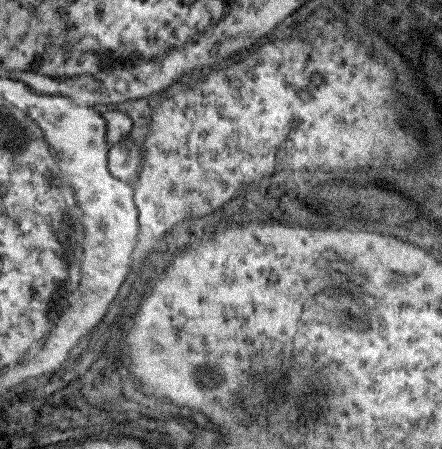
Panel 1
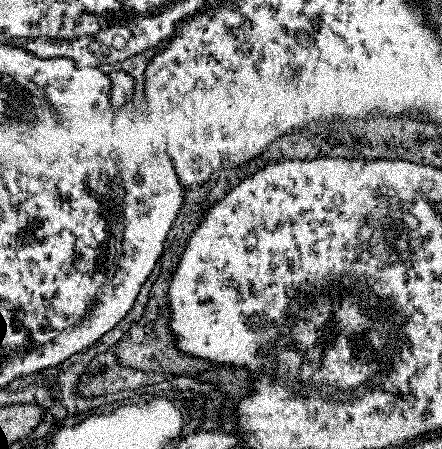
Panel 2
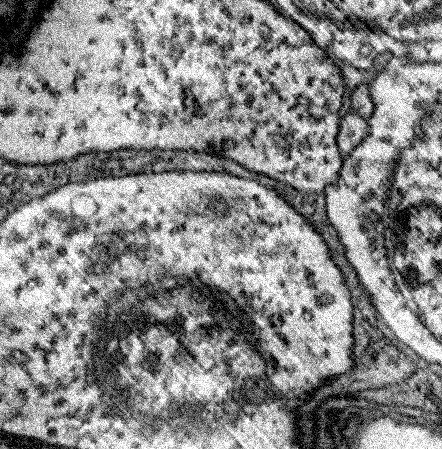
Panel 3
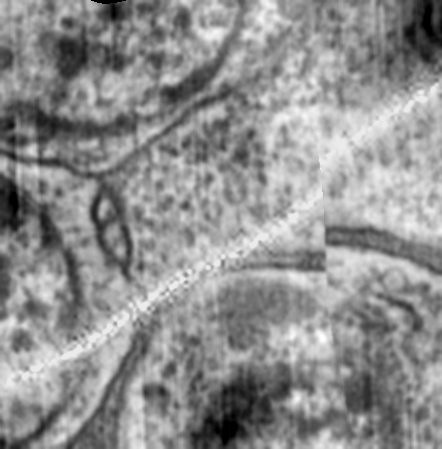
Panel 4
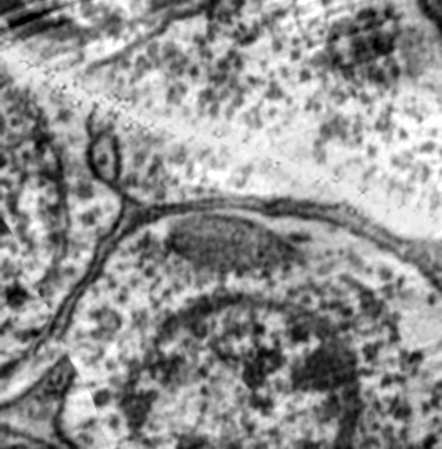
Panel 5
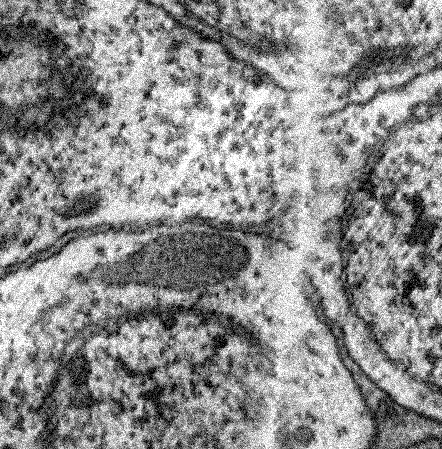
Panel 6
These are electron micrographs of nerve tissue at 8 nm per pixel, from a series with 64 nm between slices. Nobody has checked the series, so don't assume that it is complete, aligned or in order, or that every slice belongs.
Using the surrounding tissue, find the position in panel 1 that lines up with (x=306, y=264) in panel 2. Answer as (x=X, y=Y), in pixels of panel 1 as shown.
(x=261, y=322)

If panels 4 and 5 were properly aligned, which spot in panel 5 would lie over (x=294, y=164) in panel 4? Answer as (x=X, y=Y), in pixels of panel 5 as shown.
(x=269, y=89)

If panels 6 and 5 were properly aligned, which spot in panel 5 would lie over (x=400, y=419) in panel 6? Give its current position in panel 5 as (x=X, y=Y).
(x=21, y=414)

